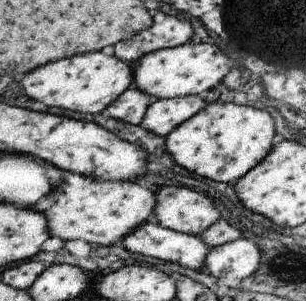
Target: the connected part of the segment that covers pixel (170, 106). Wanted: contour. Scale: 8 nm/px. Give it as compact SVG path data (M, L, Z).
M197 95L172 99L157 99L146 110L141 126L157 136L167 137L189 118L206 107L206 101Z

